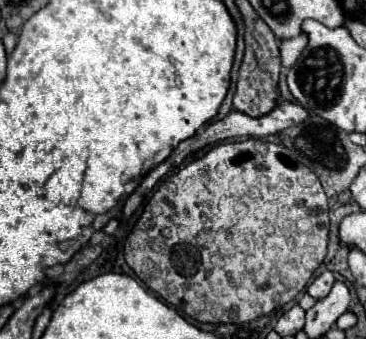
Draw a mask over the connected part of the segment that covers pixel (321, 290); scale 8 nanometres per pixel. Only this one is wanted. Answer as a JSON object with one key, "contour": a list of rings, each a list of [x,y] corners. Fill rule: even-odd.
{"contour":[[[323,271],[323,273],[307,287],[307,293],[309,293],[311,297],[315,297],[315,299],[327,297],[329,291],[331,291],[331,287],[333,287],[333,283],[335,283],[333,273],[331,273],[331,271]]]}

